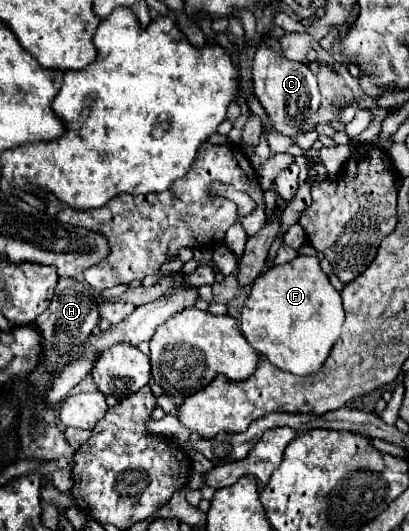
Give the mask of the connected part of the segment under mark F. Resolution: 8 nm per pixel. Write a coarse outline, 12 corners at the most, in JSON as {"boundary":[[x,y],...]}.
{"boundary":[[319,259],[253,281],[241,331],[275,367],[317,373],[341,295]]}

